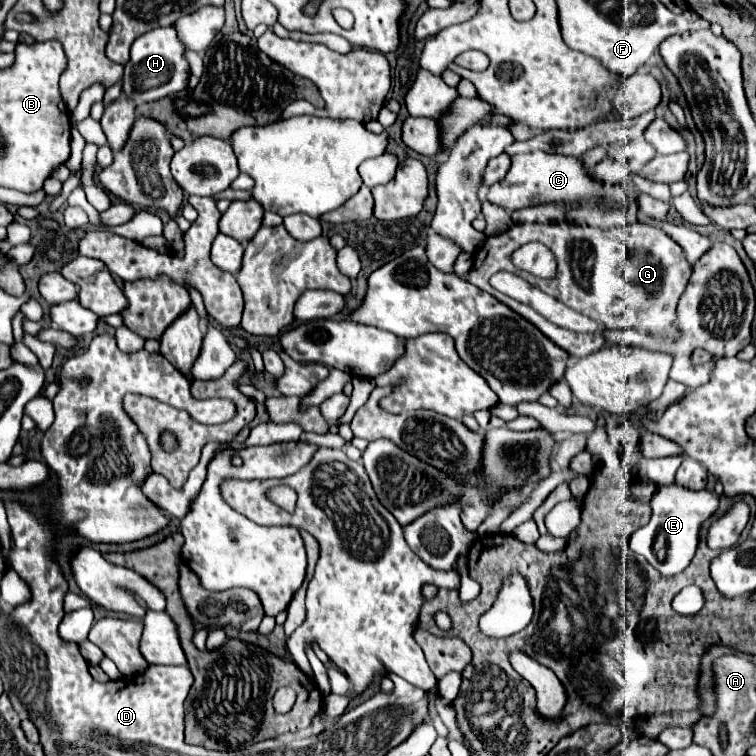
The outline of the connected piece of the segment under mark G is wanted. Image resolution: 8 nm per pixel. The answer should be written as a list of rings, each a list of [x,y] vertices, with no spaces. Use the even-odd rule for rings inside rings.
[[[565,220],[557,224],[515,224],[497,236],[489,236],[475,254],[473,268],[469,272],[469,282],[493,294],[499,302],[509,306],[513,312],[517,312],[519,316],[525,316],[525,320],[531,320],[531,324],[535,324],[537,330],[541,330],[553,344],[565,350],[571,358],[585,358],[597,352],[603,346],[603,336],[577,334],[567,328],[559,328],[547,318],[543,318],[539,312],[535,312],[531,306],[525,306],[497,292],[489,284],[489,278],[503,270],[525,278],[527,282],[531,282],[545,294],[557,298],[571,310],[589,316],[597,324],[605,326],[607,330],[633,328],[643,334],[665,336],[665,338],[677,336],[677,302],[681,294],[685,292],[685,284],[691,276],[691,266],[687,264],[683,250],[667,234],[653,230],[645,224],[625,224],[625,226],[601,230],[601,228],[589,228],[589,226],[581,226],[581,224],[573,224]],[[587,238],[613,238],[611,246],[607,246],[607,252],[599,252],[599,258],[593,260],[593,264],[587,262]],[[533,240],[545,244],[555,254],[557,274],[551,280],[537,278],[511,264],[513,250]],[[609,250],[611,250],[611,260],[609,260]],[[613,298],[623,298],[627,304],[627,310],[621,316],[609,314],[609,304]]]

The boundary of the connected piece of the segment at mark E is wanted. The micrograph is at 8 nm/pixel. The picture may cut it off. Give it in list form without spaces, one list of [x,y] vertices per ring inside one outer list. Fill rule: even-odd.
[[[677,482],[657,484],[651,498],[651,520],[631,536],[631,550],[645,556],[645,560],[663,576],[685,570],[697,550],[699,526],[717,510],[717,506],[719,498],[709,490],[693,492]]]

